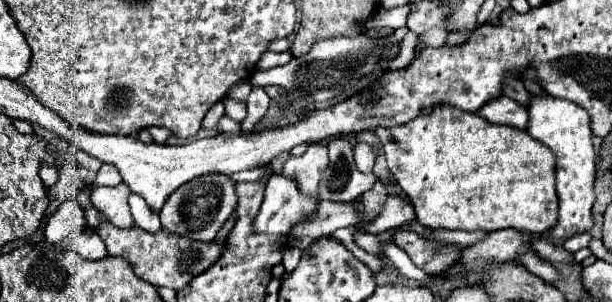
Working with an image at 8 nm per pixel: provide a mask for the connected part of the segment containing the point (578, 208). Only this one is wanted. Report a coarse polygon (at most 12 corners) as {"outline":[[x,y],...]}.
{"outline":[[530,94],[526,132],[556,154],[554,238],[592,228],[596,152],[578,104]]}

